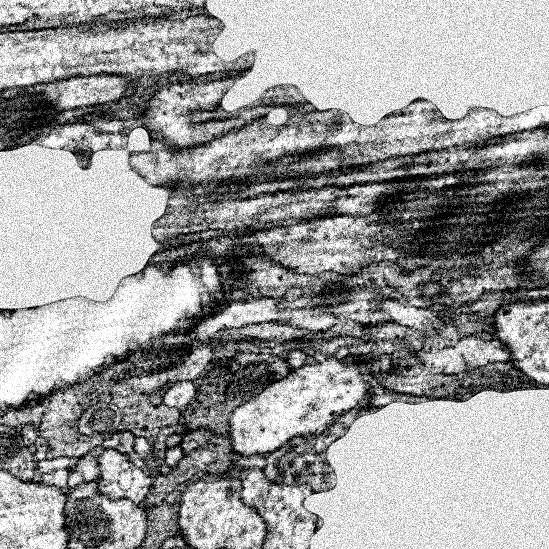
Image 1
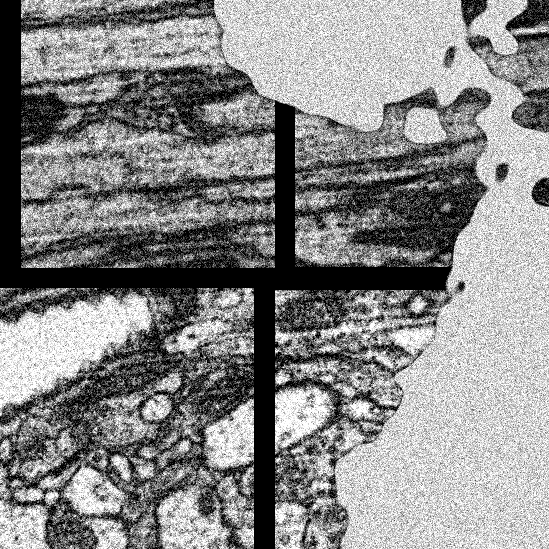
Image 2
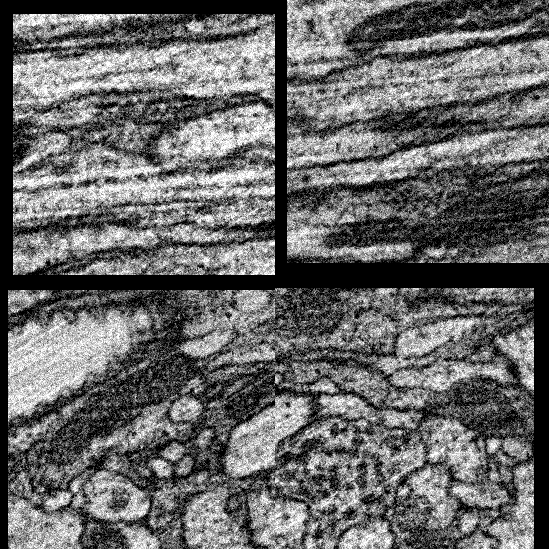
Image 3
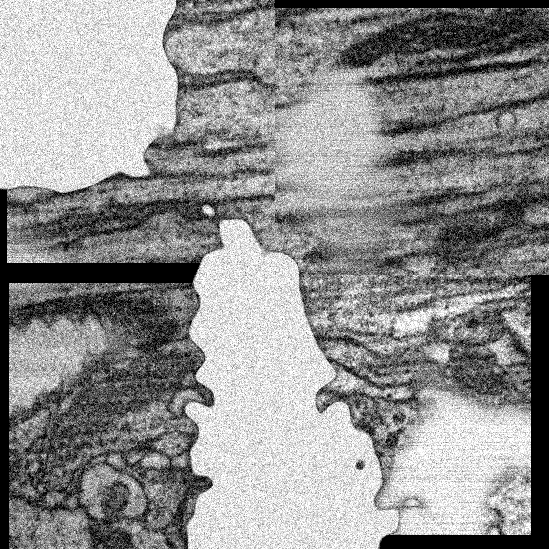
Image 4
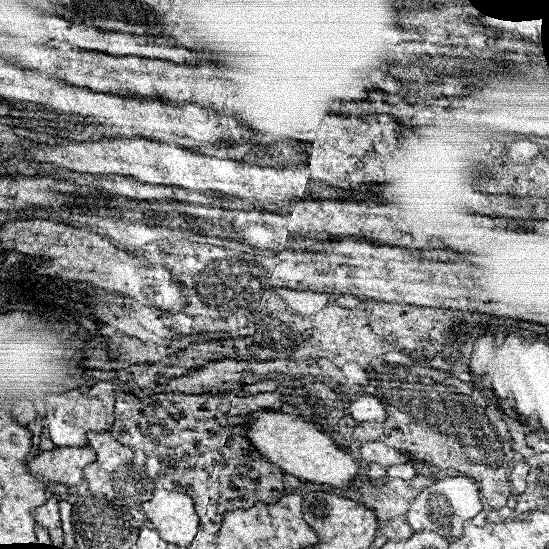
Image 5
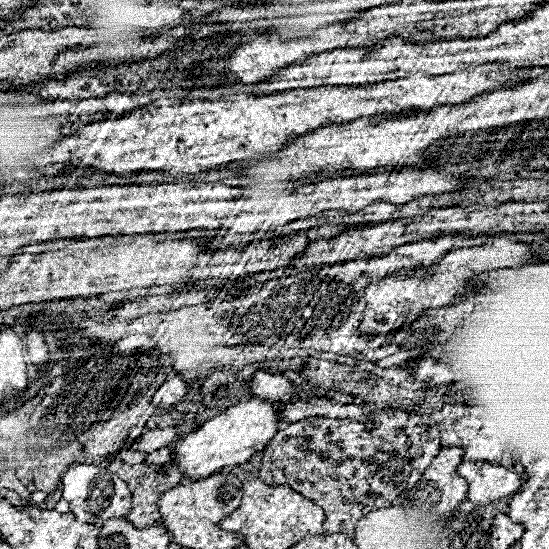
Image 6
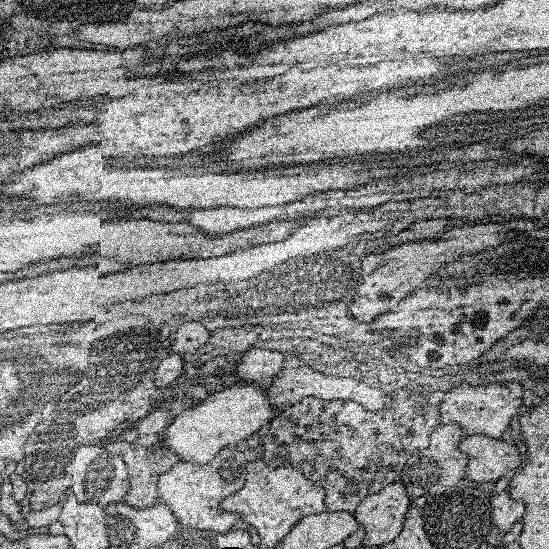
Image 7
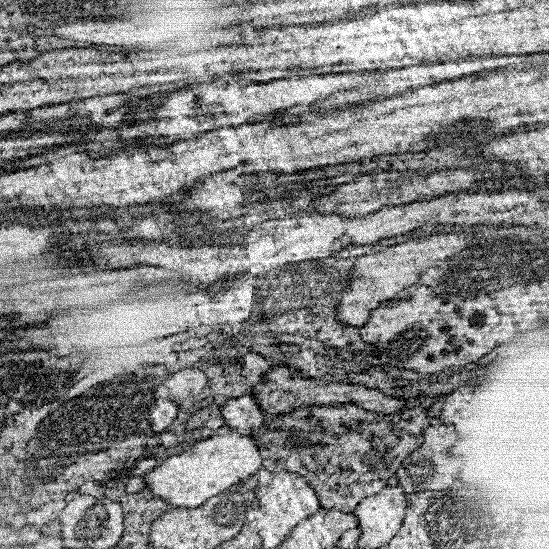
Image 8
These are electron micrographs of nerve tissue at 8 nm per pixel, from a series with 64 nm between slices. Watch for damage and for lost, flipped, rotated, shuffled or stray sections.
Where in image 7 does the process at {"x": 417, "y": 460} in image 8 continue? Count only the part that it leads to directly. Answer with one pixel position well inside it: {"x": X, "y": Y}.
{"x": 432, "y": 471}

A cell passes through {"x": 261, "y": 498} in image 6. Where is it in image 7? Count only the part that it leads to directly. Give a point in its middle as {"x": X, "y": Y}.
{"x": 275, "y": 499}

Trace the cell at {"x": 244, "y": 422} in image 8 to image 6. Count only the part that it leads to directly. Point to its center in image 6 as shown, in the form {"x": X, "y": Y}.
{"x": 275, "y": 388}

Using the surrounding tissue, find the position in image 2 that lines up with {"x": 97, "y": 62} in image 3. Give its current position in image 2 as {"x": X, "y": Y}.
{"x": 105, "y": 41}

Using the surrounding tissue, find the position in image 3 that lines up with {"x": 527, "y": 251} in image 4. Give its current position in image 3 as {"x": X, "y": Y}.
{"x": 539, "y": 232}

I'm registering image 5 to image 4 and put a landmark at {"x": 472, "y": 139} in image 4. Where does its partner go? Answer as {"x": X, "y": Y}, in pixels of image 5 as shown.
{"x": 81, "y": 115}

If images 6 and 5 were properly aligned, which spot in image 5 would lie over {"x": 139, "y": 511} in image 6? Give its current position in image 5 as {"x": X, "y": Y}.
{"x": 404, "y": 528}

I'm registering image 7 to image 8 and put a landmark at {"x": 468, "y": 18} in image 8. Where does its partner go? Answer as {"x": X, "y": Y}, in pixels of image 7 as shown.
{"x": 471, "y": 17}

